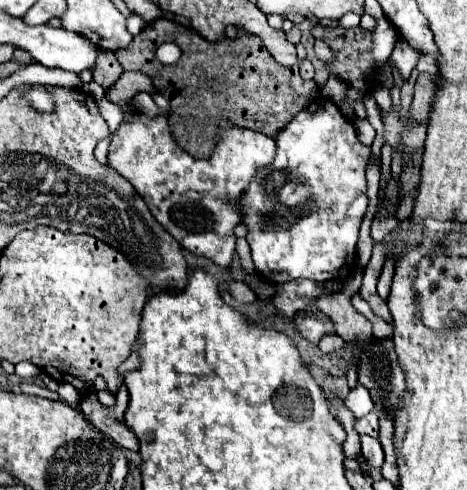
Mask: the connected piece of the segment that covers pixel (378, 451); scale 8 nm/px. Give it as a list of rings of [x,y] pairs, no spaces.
[[[362,435],[360,441],[362,441],[362,455],[366,457],[366,461],[372,467],[380,467],[384,461],[384,451],[380,447],[380,441],[374,437],[368,437],[368,435]]]

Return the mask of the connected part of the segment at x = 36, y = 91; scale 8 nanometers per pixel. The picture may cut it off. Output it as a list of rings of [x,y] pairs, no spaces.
[[[34,87],[26,97],[28,97],[28,101],[30,101],[40,113],[50,113],[52,107],[54,107],[52,95],[50,95],[44,87]]]

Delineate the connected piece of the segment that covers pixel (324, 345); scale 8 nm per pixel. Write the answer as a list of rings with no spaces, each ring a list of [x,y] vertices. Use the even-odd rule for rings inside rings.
[[[330,335],[330,337],[324,337],[318,347],[324,355],[330,355],[330,353],[344,347],[344,340],[338,335]]]

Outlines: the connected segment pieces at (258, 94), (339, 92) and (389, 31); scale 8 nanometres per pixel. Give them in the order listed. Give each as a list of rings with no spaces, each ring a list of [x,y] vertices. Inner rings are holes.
[[[158,19],[152,23],[148,23],[132,41],[128,47],[124,47],[118,53],[118,61],[122,61],[122,67],[128,71],[142,71],[146,73],[152,83],[156,85],[156,91],[162,93],[168,103],[170,103],[170,113],[168,113],[168,123],[172,129],[172,137],[176,139],[176,143],[190,153],[192,157],[210,157],[212,155],[212,147],[216,145],[216,129],[220,129],[220,121],[228,121],[234,123],[236,127],[244,127],[244,129],[252,129],[256,133],[264,133],[270,137],[276,137],[276,133],[288,125],[288,121],[292,121],[296,117],[296,113],[300,111],[300,107],[294,105],[294,101],[298,97],[308,99],[312,97],[312,93],[318,93],[318,85],[314,81],[304,81],[298,73],[298,69],[284,69],[282,65],[276,65],[276,61],[272,61],[270,53],[264,49],[262,41],[258,37],[244,37],[242,33],[238,33],[236,39],[224,39],[224,41],[216,41],[216,43],[206,43],[204,39],[198,39],[198,33],[190,27],[182,27],[176,21],[170,19]],[[162,43],[176,43],[180,47],[180,51],[184,53],[186,61],[184,63],[184,77],[182,77],[182,57],[174,63],[174,65],[162,65],[156,61],[154,51],[156,47],[160,47]]]
[[[330,77],[328,83],[320,89],[324,93],[324,97],[328,97],[334,103],[344,103],[346,101],[346,93],[348,93],[348,85],[344,85],[342,81],[336,81],[336,77]]]
[[[386,17],[378,19],[378,27],[374,29],[374,47],[372,47],[372,57],[376,57],[376,63],[390,59],[396,37],[398,35],[396,35],[396,29],[392,27],[392,23]]]

